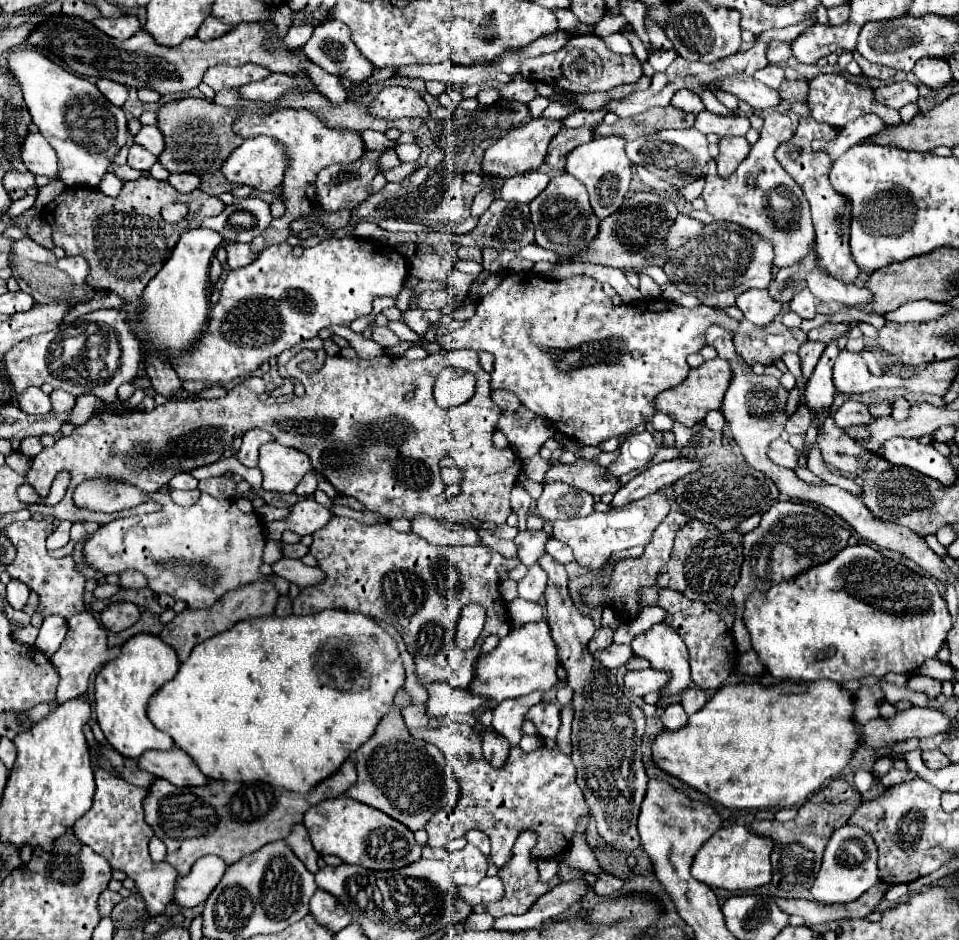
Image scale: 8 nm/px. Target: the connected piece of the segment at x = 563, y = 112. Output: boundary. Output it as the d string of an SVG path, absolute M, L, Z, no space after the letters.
M551 102L549 106L547 106L547 110L543 112L543 116L545 118L555 118L555 120L563 120L567 114L571 114L575 108L571 108L571 110L567 110L567 108L563 108L561 104L555 104L555 102Z

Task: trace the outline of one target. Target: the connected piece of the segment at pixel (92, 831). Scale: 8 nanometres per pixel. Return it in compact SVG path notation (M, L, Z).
M103 768L95 770L95 784L97 790L93 796L93 806L83 818L75 822L75 836L83 844L93 848L99 856L103 856L113 870L121 870L135 880L149 916L165 912L165 908L173 902L177 872L165 862L153 862L149 856L148 844L153 836L153 828L143 818L143 800L147 796L147 790L131 786L129 782L123 782L123 778L117 778Z

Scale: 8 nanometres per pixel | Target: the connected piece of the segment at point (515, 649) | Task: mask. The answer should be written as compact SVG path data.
M547 620L523 624L521 628L513 628L505 638L499 640L497 648L489 654L479 656L475 666L475 678L471 682L471 692L489 696L487 706L495 708L505 698L517 698L525 696L533 690L547 692L553 688L555 682L555 668L559 666L557 646L551 638L551 630L547 626Z

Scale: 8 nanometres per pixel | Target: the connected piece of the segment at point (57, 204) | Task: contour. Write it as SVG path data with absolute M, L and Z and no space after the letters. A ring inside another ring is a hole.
M147 176L135 182L125 182L117 198L109 198L95 188L67 188L45 208L45 218L51 222L53 244L61 246L67 256L81 254L89 262L91 274L87 282L91 288L115 292L125 302L133 302L171 258L179 236L195 228L203 218L217 216L223 210L225 204L217 196L203 190L181 194L169 182L159 182L153 176ZM175 202L187 204L189 212L183 220L169 224L163 220L161 210Z

